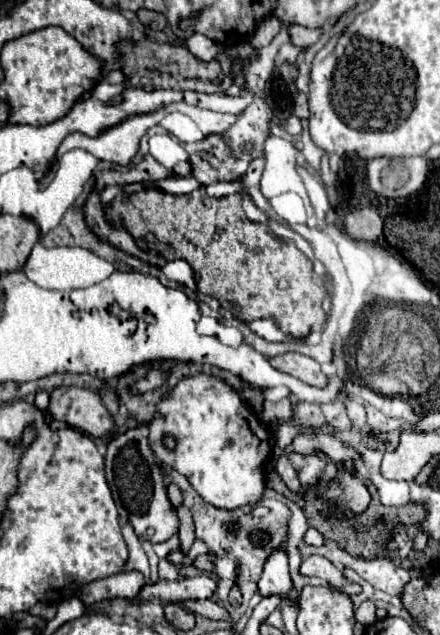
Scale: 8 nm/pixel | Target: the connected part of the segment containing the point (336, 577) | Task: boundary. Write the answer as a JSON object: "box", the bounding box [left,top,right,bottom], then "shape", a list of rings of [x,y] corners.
{"box":[299,556,341,586],"shape":[[[309,556],[301,562],[299,572],[303,576],[317,576],[317,578],[325,578],[327,582],[333,582],[337,586],[341,586],[341,572],[337,566],[333,566],[327,558],[323,556]]]}

